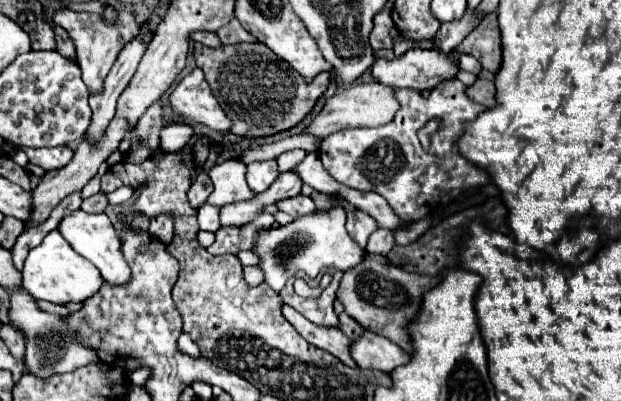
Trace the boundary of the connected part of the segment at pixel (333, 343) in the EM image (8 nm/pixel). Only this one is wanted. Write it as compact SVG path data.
M283 305L283 315L307 343L313 343L315 347L335 355L339 361L347 363L349 367L357 367L357 363L351 359L351 351L349 351L351 339L347 339L341 329L327 329L327 327L309 323L309 319L305 319L301 313L297 313L289 305Z

